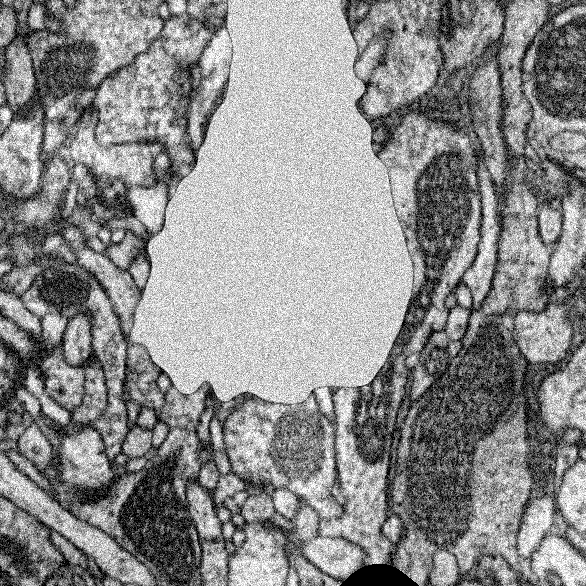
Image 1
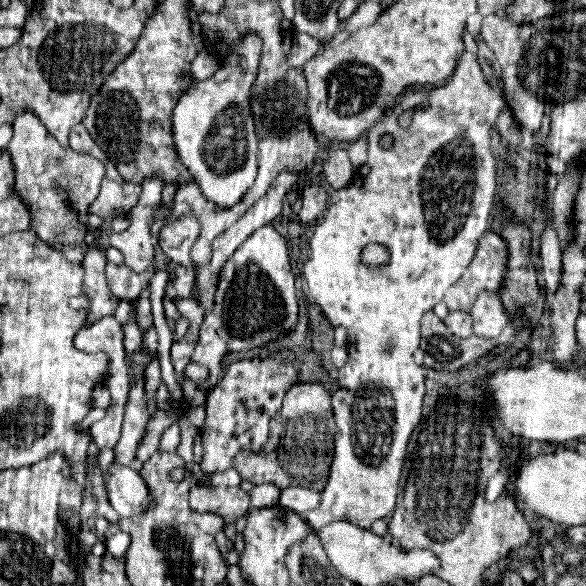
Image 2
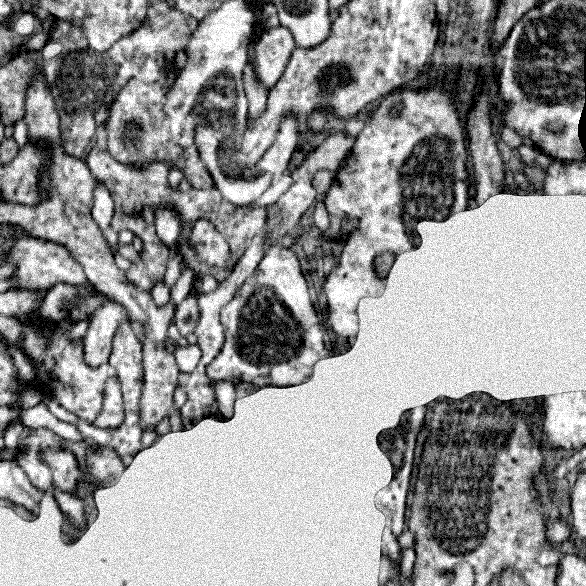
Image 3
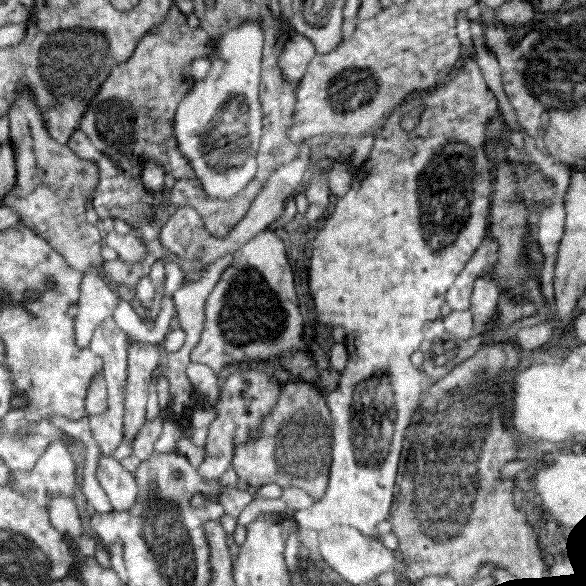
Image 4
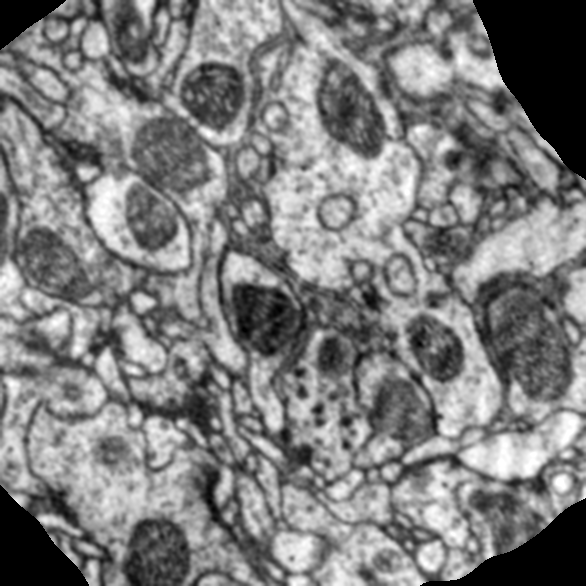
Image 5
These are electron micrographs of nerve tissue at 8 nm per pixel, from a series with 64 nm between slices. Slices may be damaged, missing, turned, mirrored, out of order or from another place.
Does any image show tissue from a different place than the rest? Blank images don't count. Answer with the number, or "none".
none

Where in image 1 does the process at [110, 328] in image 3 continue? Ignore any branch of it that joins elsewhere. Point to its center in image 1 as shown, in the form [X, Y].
[77, 341]

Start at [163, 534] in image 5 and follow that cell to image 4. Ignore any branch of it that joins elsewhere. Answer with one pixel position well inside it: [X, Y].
[42, 353]

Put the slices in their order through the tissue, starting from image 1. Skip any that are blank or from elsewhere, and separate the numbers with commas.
1, 3, 4, 2, 5

